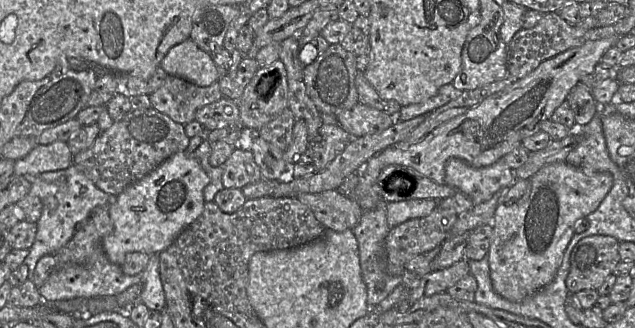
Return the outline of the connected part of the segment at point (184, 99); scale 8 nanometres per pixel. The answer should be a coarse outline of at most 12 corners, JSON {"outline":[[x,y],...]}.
{"outline":[[168,75],[149,95],[154,109],[182,125],[222,97]]}

